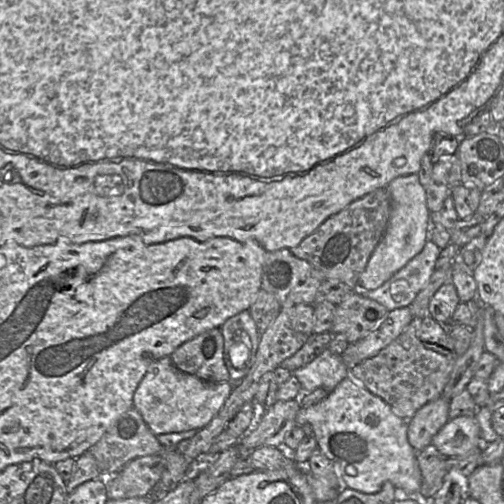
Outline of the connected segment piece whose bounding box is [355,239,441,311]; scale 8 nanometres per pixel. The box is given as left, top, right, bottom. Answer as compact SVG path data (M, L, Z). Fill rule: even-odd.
M428 239L423 250L381 287L375 290L357 288L355 291L382 304L388 311L409 307L427 286L436 270L435 265L440 253L441 249Z

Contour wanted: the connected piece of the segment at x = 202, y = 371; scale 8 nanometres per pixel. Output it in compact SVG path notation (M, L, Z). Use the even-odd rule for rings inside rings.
M213 328L180 345L170 358L182 372L194 375L207 382L230 381L224 361L224 338L220 328Z

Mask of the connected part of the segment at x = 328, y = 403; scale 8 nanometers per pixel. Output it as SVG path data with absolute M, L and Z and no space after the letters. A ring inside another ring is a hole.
M351 375L324 400L309 408L300 408L296 417L297 425L309 423L312 426L318 448L330 460L344 486L365 494L375 494L388 481L400 496L412 496L419 492L422 484L416 457L418 452L408 441L407 422Z

